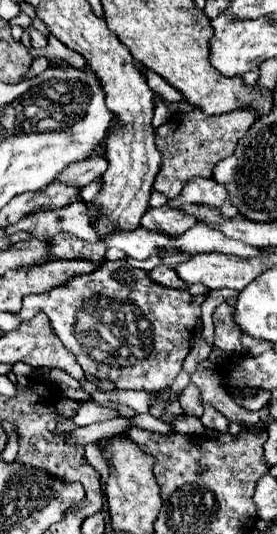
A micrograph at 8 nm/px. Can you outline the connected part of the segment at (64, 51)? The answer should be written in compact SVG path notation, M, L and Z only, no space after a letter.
M54 35L48 37L48 45L46 45L44 49L30 49L30 55L32 55L32 59L38 59L38 57L46 57L46 59L60 57L60 59L64 59L64 61L70 61L72 67L78 67L78 69L82 69L82 67L86 65L86 61L84 61L82 55L78 55L78 53L72 51L72 49L68 49L68 47L66 47L62 41L58 41Z

